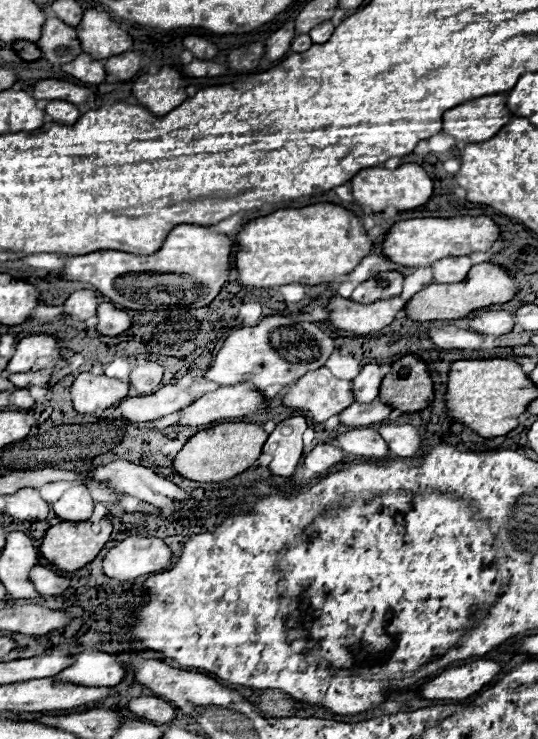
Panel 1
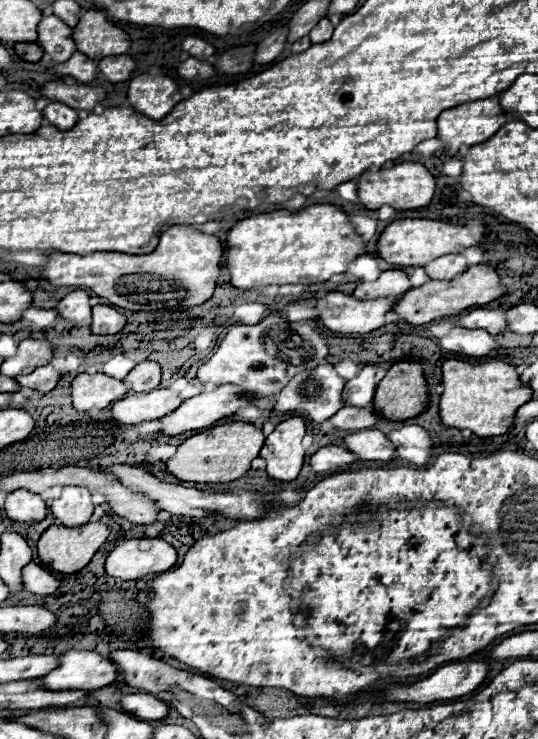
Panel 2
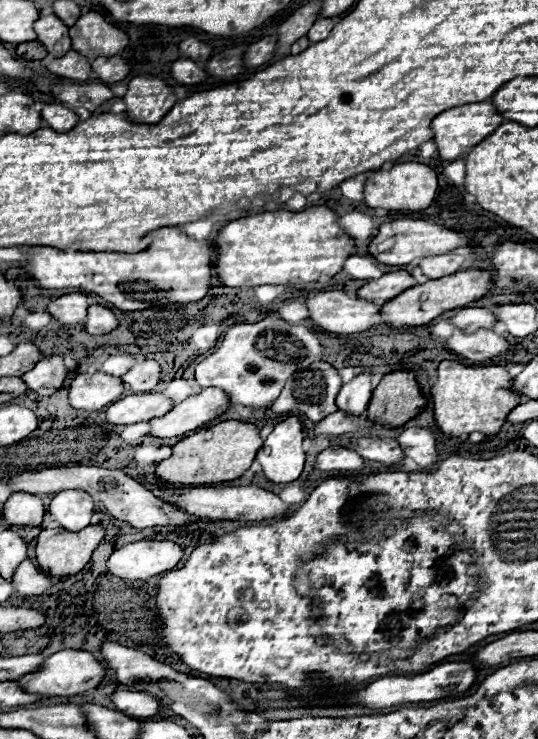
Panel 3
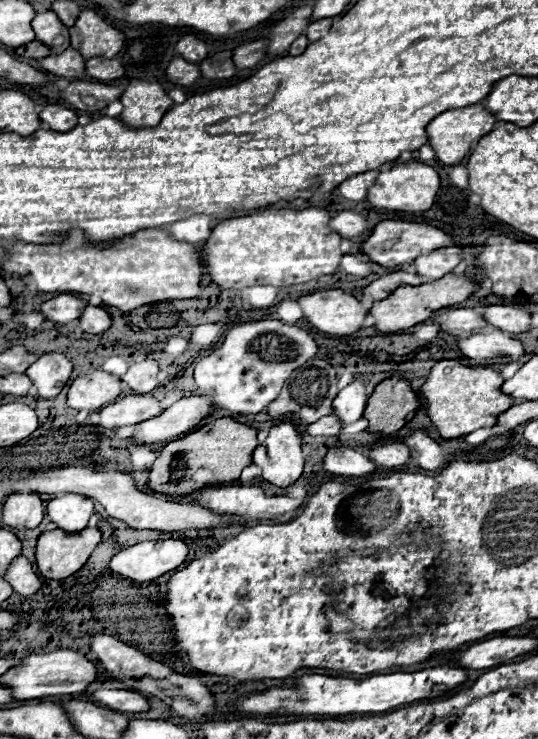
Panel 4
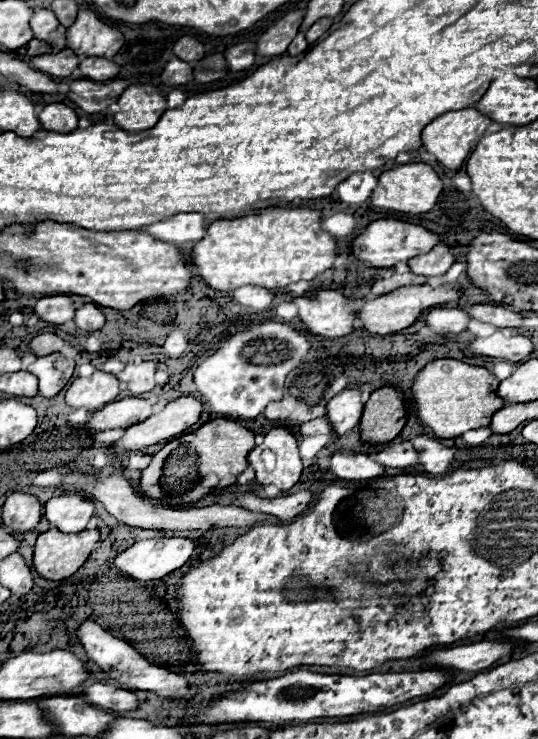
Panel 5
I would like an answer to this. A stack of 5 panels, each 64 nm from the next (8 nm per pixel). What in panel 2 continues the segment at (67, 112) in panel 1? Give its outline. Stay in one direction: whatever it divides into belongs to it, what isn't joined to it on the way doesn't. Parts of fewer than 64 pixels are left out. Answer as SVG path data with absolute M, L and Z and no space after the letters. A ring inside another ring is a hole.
M60 102L48 104L42 110L42 114L58 130L68 130L68 128L72 128L78 122L78 112L74 108L70 108L70 106L66 106L66 104L60 104Z

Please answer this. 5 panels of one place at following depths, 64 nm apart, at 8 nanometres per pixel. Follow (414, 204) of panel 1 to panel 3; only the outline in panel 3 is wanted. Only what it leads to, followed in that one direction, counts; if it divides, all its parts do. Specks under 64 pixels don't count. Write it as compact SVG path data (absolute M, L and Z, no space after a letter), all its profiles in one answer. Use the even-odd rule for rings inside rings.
M418 162L396 164L392 170L376 170L368 172L368 180L364 186L364 202L370 208L386 208L386 210L424 210L432 204L438 190L436 172Z

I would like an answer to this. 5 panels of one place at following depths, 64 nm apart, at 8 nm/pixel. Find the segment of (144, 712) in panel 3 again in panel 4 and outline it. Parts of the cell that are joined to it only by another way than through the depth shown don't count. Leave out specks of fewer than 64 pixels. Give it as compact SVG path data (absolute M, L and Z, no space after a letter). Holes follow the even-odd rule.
M100 688L92 692L92 698L110 710L118 712L146 712L148 710L148 700L140 696L138 692L130 690L110 690L110 688Z

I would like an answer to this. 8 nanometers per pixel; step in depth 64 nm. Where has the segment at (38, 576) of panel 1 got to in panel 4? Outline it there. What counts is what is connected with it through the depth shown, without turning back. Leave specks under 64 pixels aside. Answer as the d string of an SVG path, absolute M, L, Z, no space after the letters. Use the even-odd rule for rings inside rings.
M24 556L14 558L2 578L12 586L16 594L22 594L22 596L30 596L42 586L42 580L36 576L36 572L32 570L30 562Z

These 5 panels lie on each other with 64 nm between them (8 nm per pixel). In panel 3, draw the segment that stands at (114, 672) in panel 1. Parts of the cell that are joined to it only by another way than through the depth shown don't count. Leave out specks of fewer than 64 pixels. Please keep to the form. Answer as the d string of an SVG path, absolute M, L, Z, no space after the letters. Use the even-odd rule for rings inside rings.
M60 650L56 654L50 654L40 670L24 674L18 684L22 686L22 690L26 690L26 694L42 694L42 696L74 696L74 694L82 694L86 690L96 688L102 678L106 674L106 668L102 666L102 662L98 662L98 658L86 650Z

